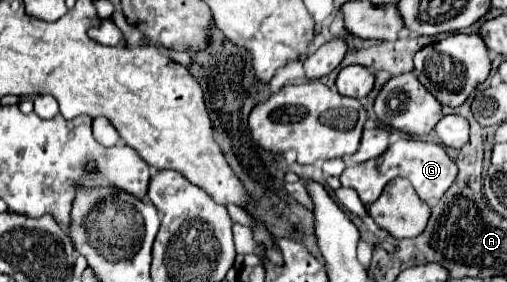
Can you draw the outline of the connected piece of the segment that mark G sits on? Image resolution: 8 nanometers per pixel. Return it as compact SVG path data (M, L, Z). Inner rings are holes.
M399 139L383 155L367 163L347 165L345 171L341 173L341 183L343 187L353 187L359 193L361 201L365 205L371 205L373 201L379 199L383 187L391 179L405 177L411 181L411 185L415 187L415 191L419 193L423 201L427 201L429 205L435 205L437 199L447 193L447 187L451 187L451 183L455 181L455 175L457 175L457 165L447 155L443 145L433 143L433 141L421 141L421 139Z

